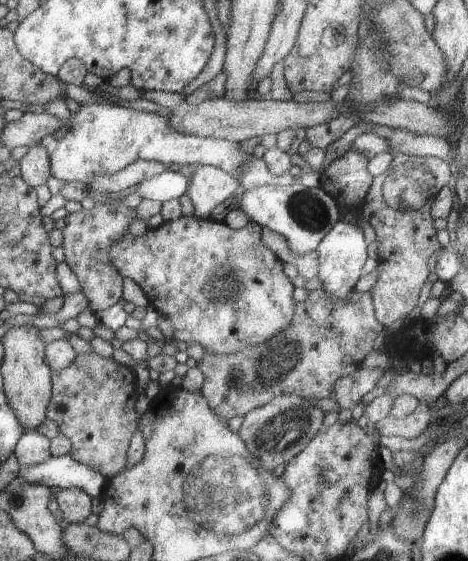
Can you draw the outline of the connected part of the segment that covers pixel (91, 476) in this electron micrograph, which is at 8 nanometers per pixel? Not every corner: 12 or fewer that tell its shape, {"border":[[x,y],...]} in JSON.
{"border":[[69,455],[19,464],[18,478],[46,487],[80,488],[93,500],[108,480]]}

